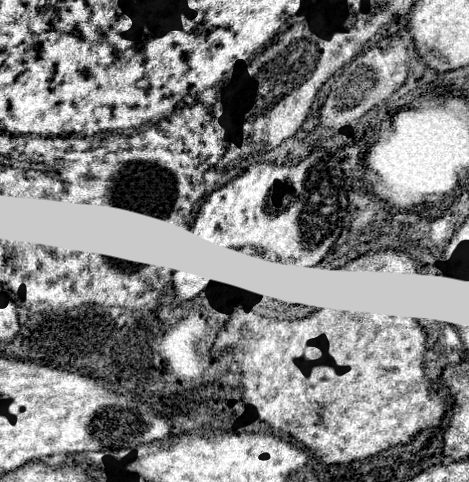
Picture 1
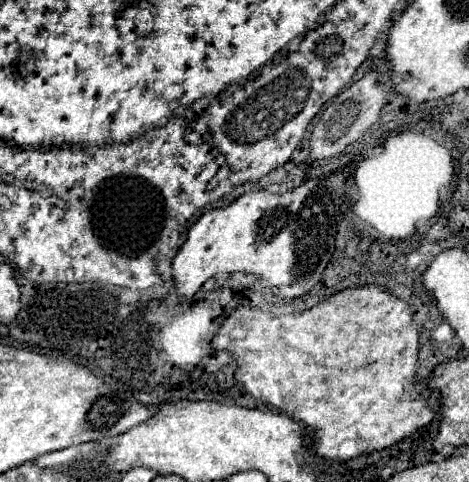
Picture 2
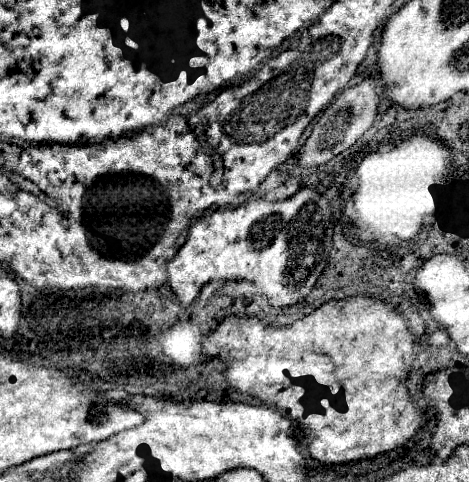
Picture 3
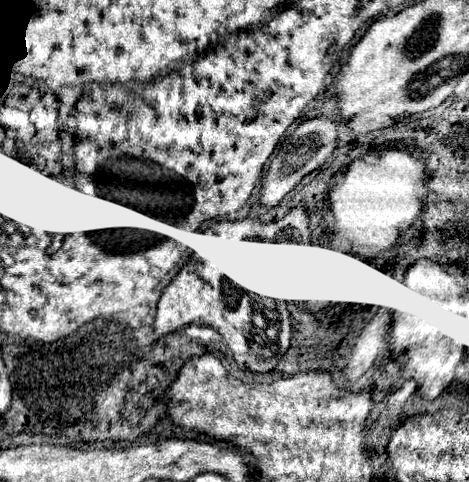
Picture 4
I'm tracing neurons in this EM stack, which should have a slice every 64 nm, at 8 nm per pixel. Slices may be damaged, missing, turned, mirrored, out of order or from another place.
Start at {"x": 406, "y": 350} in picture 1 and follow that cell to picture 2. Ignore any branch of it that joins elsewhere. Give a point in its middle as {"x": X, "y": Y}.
{"x": 347, "y": 368}

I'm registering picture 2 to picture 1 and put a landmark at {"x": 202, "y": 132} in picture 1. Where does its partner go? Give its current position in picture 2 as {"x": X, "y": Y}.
{"x": 192, "y": 149}

